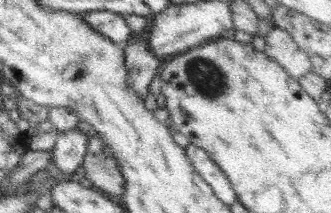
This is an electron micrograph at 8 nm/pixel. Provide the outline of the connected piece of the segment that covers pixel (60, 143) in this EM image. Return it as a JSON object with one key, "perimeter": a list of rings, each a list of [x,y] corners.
{"perimeter":[[[77,127],[68,132],[58,133],[51,153],[51,165],[55,164],[65,175],[73,175],[87,154],[87,135],[81,133],[81,129]]]}

